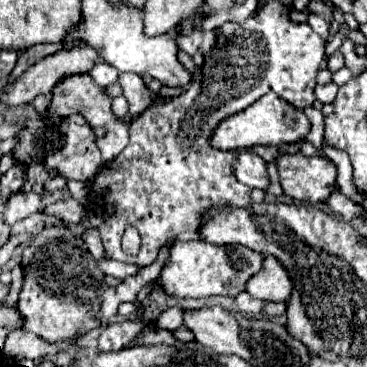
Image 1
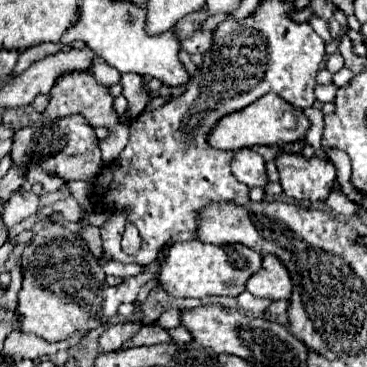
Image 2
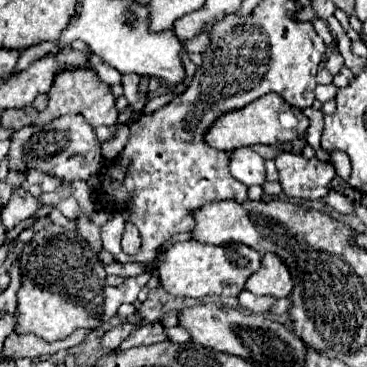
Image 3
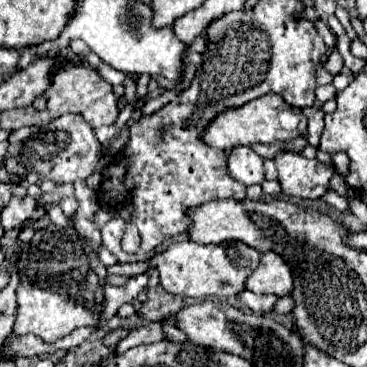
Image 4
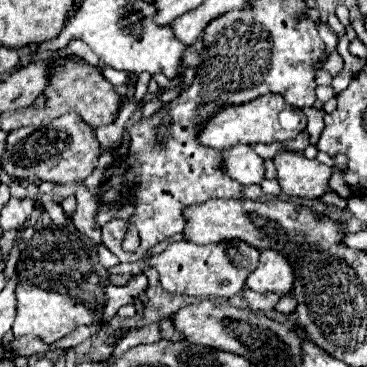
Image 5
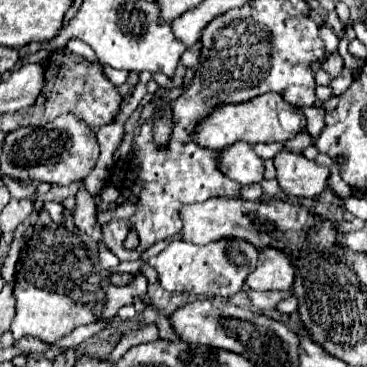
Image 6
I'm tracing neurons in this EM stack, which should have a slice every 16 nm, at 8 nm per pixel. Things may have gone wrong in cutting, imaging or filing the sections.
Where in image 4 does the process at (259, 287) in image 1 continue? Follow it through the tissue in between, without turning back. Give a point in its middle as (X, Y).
(274, 277)

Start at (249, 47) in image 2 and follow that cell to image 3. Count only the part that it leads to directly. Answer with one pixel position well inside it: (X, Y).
(167, 170)

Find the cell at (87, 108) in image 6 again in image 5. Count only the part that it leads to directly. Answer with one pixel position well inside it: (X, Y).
(74, 87)

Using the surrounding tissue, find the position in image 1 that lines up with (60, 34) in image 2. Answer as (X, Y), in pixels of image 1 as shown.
(60, 34)

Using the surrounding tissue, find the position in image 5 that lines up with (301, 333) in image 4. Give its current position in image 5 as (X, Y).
(301, 333)

